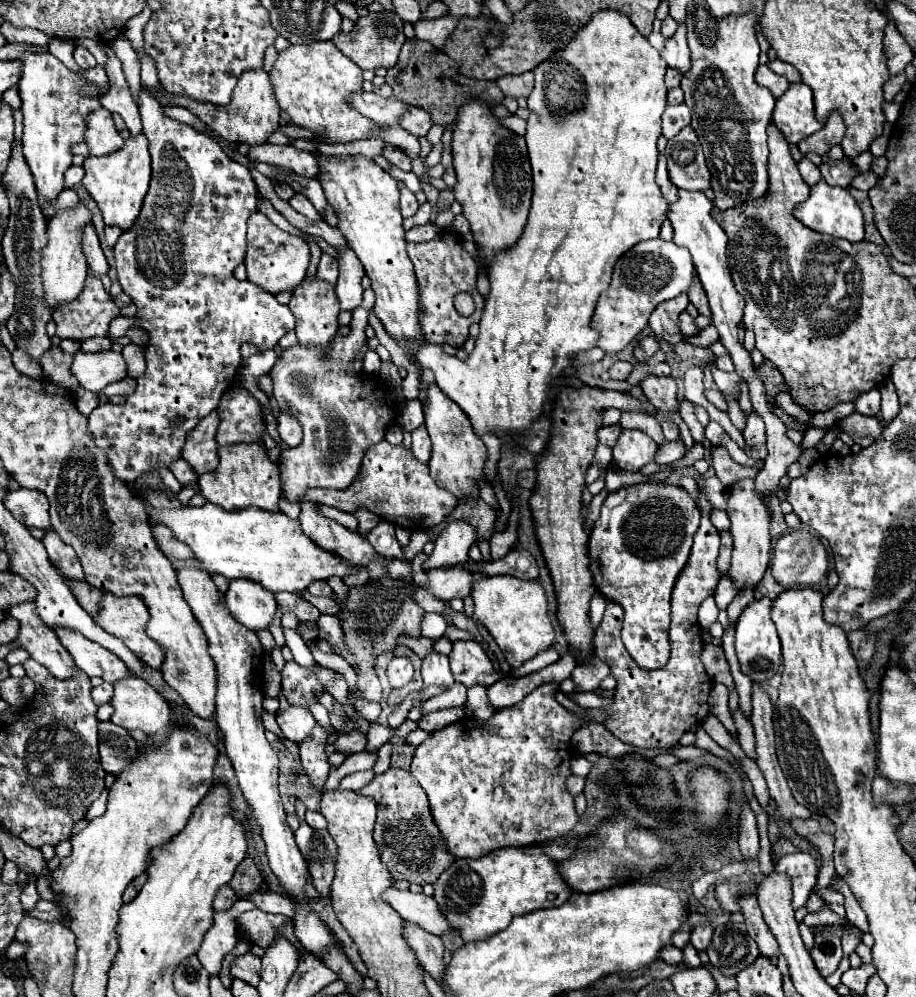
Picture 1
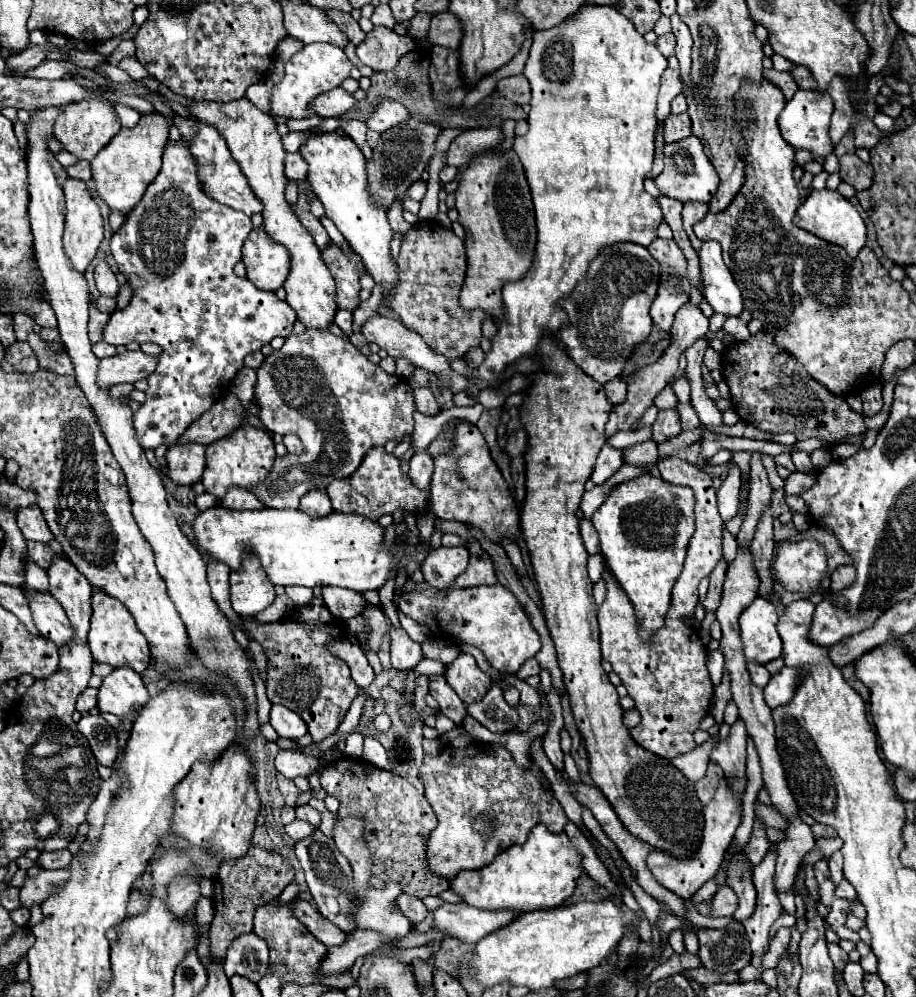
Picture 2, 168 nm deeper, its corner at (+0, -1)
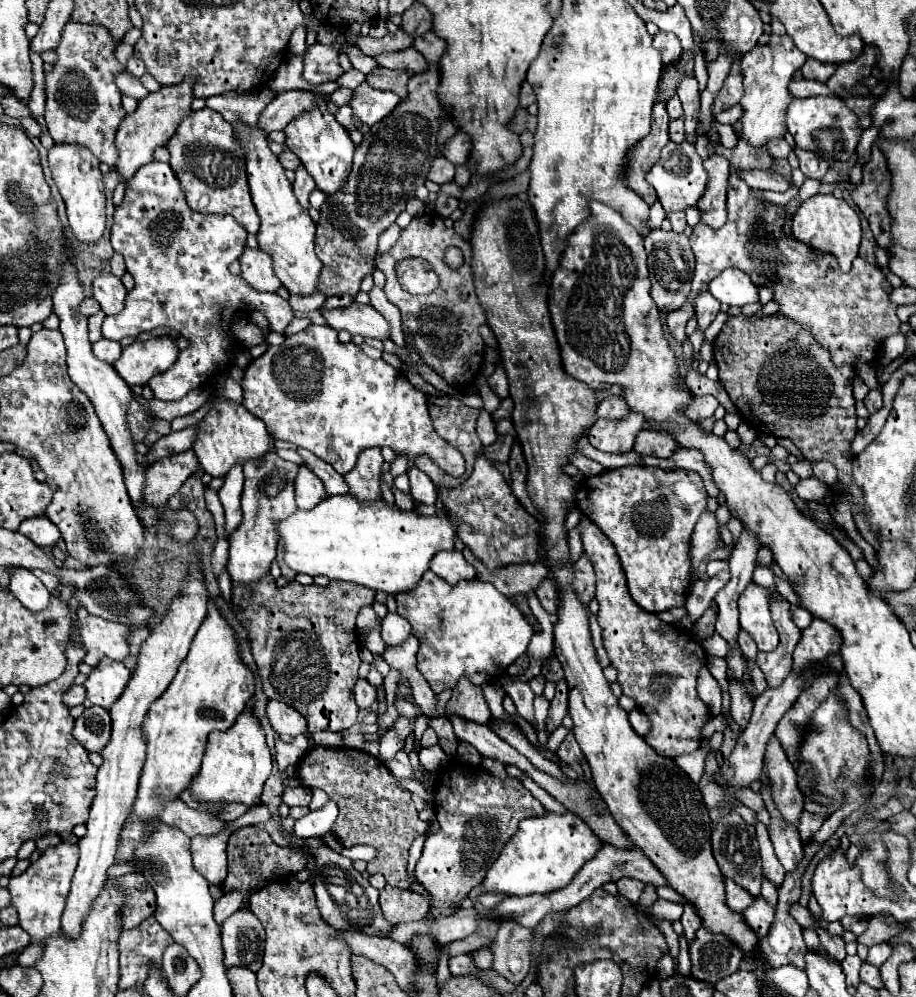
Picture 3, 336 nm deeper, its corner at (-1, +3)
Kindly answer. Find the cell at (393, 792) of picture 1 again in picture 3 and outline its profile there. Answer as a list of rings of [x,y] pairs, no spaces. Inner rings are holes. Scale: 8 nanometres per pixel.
[[[315,746],[311,748],[311,752],[301,760],[297,776],[301,778],[303,786],[307,788],[321,788],[329,794],[329,798],[333,798],[339,806],[339,816],[333,824],[333,832],[337,834],[337,838],[343,842],[345,848],[351,848],[355,844],[369,844],[377,850],[377,858],[373,862],[369,862],[369,874],[383,874],[385,880],[391,886],[399,886],[399,888],[411,888],[411,880],[407,876],[407,854],[409,854],[409,846],[411,842],[419,836],[425,834],[429,828],[429,822],[419,818],[419,812],[413,804],[411,792],[403,790],[397,786],[395,776],[391,776],[391,772],[385,768],[385,764],[381,760],[375,760],[375,756],[363,752],[363,750],[351,750],[351,748],[323,748],[323,746]]]

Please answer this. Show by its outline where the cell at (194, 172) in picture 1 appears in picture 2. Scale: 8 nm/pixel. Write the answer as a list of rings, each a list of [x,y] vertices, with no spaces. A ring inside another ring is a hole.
[[[168,142],[160,174],[150,182],[140,202],[126,214],[124,224],[110,240],[112,256],[118,270],[132,286],[134,296],[124,310],[110,314],[104,326],[104,340],[115,347],[135,341],[139,344],[156,342],[164,348],[156,370],[148,378],[146,402],[134,414],[134,428],[142,448],[158,448],[160,444],[172,446],[180,434],[222,396],[222,390],[226,390],[228,382],[244,366],[246,354],[260,350],[274,336],[288,338],[292,334],[296,316],[288,302],[276,298],[274,292],[258,290],[250,280],[238,278],[232,272],[250,230],[252,222],[246,214],[228,210],[228,206],[212,202],[212,198],[202,192],[196,162],[184,142]]]

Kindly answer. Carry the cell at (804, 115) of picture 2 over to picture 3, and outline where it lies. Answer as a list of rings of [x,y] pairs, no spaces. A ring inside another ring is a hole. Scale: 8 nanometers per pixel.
[[[811,96],[811,98],[793,98],[793,102],[787,106],[785,112],[785,122],[787,122],[787,130],[791,132],[791,136],[795,138],[795,144],[803,150],[811,150],[815,154],[819,154],[821,158],[825,158],[827,162],[839,162],[839,160],[847,160],[859,138],[861,138],[861,126],[857,122],[857,116],[845,106],[845,102],[837,96]],[[845,140],[847,140],[847,158],[845,158]]]

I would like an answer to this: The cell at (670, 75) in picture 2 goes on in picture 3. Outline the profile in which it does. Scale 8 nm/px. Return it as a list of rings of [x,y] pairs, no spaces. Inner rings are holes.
[[[657,102],[653,108],[653,126],[651,134],[639,142],[633,152],[629,154],[629,178],[627,184],[633,188],[637,194],[641,194],[649,204],[655,202],[655,190],[647,184],[645,174],[647,170],[659,160],[661,148],[669,142],[669,116],[665,110],[665,102]]]

